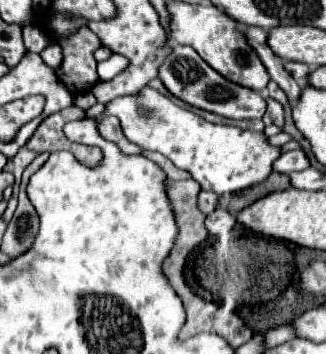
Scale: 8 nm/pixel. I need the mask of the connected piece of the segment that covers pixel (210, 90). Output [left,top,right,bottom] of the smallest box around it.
[159,44,267,120]

